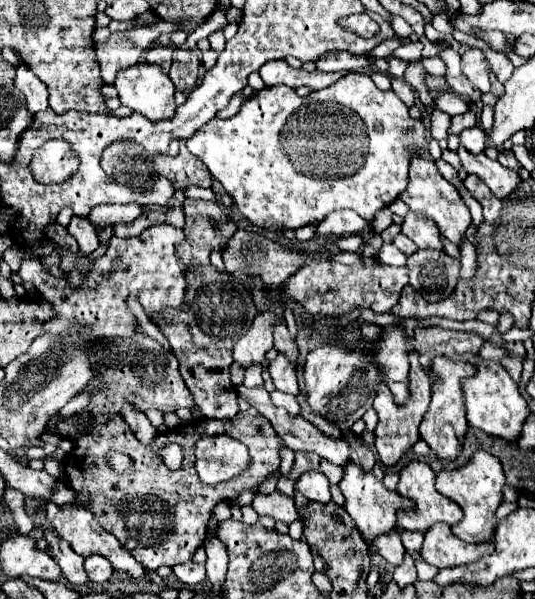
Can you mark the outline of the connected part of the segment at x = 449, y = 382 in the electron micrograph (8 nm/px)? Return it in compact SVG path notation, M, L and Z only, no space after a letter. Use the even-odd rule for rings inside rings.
M434 357L430 371L438 377L438 381L432 383L432 401L430 409L426 411L422 423L420 423L420 437L430 445L430 449L440 459L456 459L462 449L462 437L468 429L466 411L464 411L464 397L460 393L460 383L464 377L472 377L476 373L476 367L472 363L464 361L452 361L448 357Z

